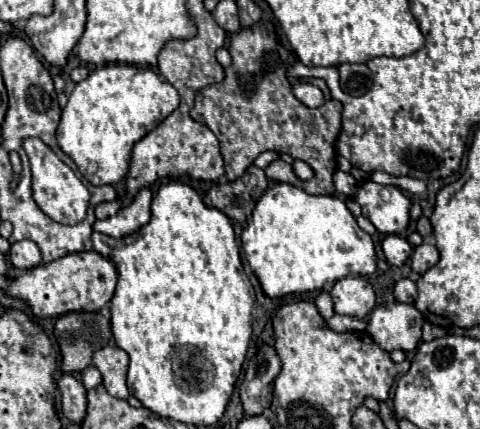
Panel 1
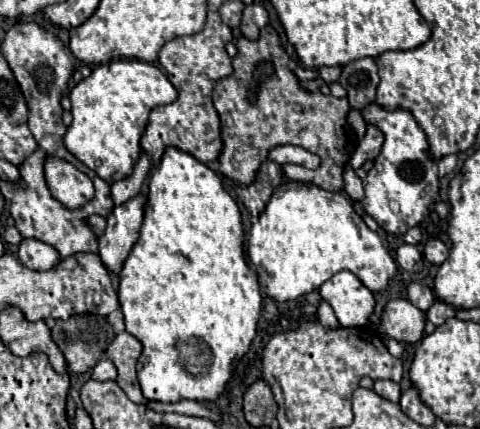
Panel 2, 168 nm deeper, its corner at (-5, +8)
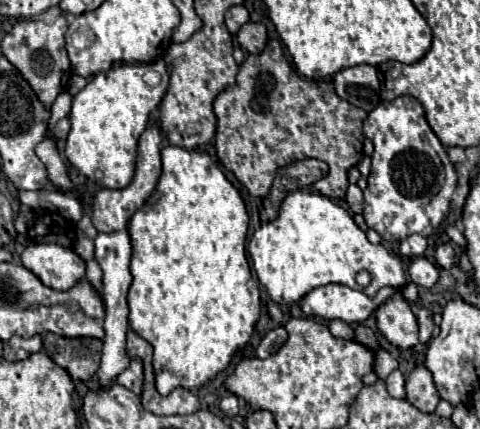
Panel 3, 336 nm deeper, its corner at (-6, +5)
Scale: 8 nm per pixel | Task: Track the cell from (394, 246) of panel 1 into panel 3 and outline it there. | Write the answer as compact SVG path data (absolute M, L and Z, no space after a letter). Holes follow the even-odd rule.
M414 257L408 267L408 275L416 285L422 287L432 287L438 281L438 269L426 257Z

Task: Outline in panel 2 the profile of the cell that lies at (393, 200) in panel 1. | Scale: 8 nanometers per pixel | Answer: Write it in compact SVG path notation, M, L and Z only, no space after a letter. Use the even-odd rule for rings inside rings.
M369 104L365 106L363 118L367 124L373 124L379 132L383 132L385 142L373 168L363 180L365 198L361 204L387 234L399 236L409 228L419 226L429 216L433 202L439 196L439 168L435 158L429 154L427 134L419 128L409 110L387 110L379 104Z

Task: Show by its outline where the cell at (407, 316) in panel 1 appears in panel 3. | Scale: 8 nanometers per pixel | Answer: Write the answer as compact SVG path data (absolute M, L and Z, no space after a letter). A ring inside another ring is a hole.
M402 295L390 297L376 311L378 329L396 347L408 349L418 343L418 323Z

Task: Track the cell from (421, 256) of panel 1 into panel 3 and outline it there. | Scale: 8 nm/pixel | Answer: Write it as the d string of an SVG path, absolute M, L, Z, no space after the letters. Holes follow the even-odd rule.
M450 243L438 245L438 249L436 249L436 263L440 267L444 267L444 269L450 269L456 263L456 253L454 253Z

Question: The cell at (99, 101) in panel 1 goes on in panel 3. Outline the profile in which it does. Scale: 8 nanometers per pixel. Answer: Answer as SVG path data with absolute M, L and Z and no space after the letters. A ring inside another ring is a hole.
M162 61L158 63L118 63L108 71L98 73L74 99L72 99L72 111L70 111L70 123L72 129L66 139L66 157L68 161L84 173L90 181L94 181L100 187L108 189L122 189L126 187L134 177L134 161L136 161L136 147L138 137L146 129L150 115L158 109L162 97L168 89L168 71Z

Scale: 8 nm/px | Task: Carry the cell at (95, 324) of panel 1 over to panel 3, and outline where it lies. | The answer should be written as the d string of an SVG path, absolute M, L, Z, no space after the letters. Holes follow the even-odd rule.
M44 333L46 353L66 369L74 379L88 381L96 371L102 355L102 341L96 337L62 337Z

